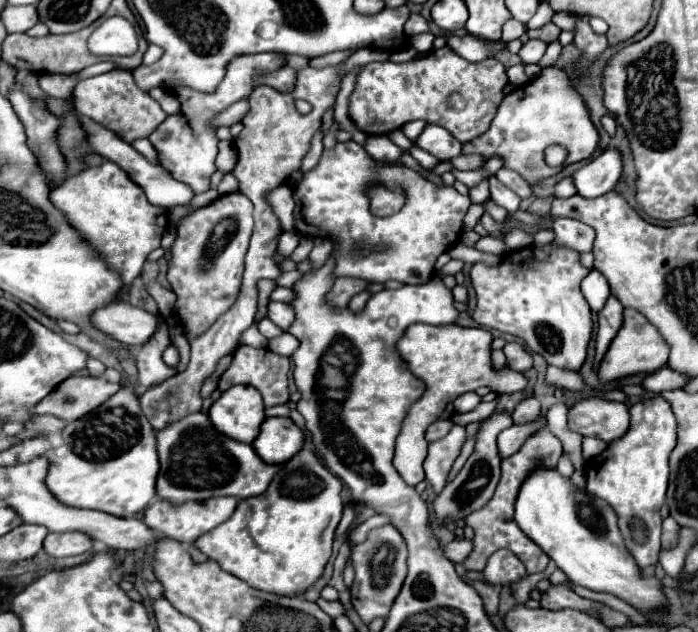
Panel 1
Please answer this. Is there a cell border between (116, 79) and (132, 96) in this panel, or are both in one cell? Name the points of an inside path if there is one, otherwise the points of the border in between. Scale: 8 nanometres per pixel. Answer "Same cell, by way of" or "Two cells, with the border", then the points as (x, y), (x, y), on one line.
Same cell, by way of (119, 88)

